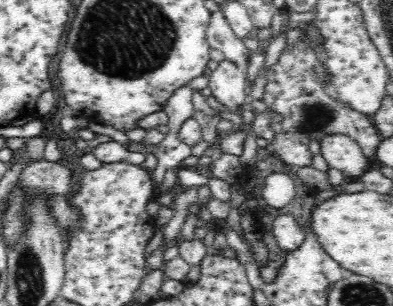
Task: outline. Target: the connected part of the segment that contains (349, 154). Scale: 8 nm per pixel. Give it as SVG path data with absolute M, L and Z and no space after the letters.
M329 135L321 141L320 151L329 168L341 172L345 178L359 179L367 172L367 156L361 146L345 135Z

